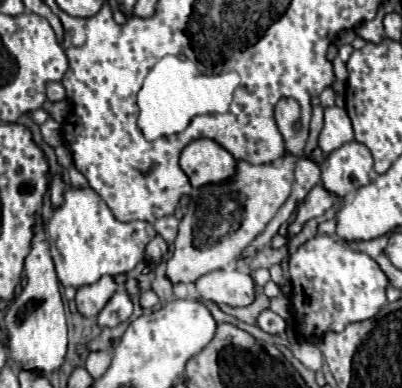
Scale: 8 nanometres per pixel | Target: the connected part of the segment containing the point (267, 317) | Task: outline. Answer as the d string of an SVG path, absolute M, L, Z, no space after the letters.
M265 309L257 317L257 327L271 335L282 334L285 332L285 320L271 309Z

